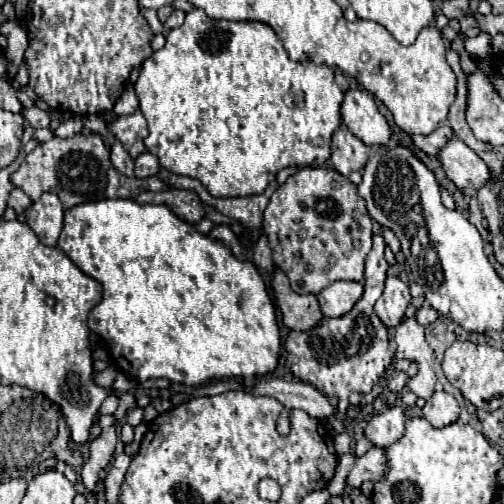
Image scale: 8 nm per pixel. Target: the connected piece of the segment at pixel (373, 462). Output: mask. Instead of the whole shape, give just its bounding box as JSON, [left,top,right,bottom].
[346,446,386,488]

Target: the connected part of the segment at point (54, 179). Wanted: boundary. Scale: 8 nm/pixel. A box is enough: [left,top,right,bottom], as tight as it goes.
[10,134,166,206]

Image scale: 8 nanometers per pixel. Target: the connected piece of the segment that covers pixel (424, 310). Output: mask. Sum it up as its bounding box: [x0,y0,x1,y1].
[416,304,440,326]

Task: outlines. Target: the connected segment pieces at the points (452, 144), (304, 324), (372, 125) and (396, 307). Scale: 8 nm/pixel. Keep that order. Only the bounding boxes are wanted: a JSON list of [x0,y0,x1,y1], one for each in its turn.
[[438,138,490,188],[272,268,322,330],[340,88,390,146],[374,276,412,328]]

